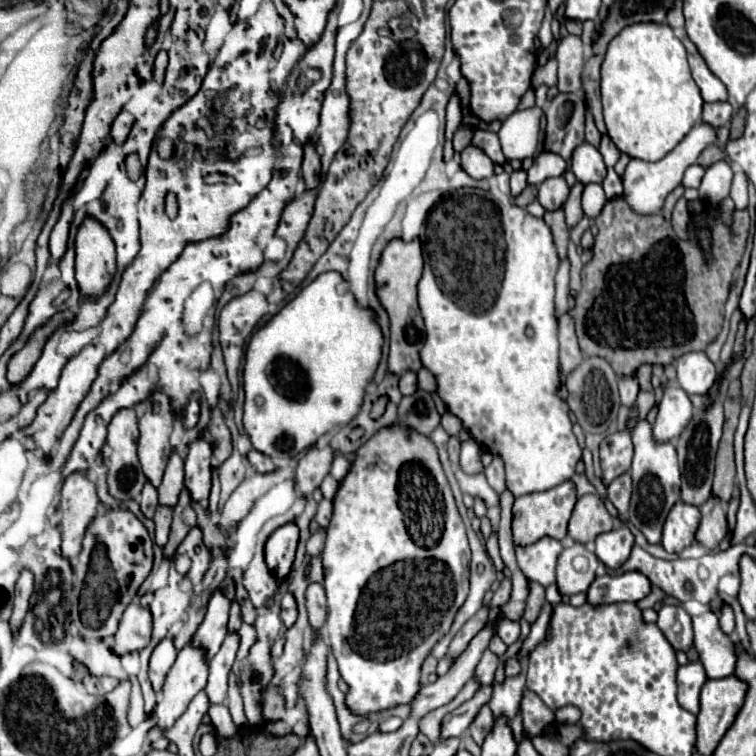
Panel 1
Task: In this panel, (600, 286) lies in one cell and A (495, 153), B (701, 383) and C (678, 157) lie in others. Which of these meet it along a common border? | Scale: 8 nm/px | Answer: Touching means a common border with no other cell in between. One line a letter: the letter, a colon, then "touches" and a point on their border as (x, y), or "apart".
A: apart
B: touches (688, 352)
C: touches (636, 212)

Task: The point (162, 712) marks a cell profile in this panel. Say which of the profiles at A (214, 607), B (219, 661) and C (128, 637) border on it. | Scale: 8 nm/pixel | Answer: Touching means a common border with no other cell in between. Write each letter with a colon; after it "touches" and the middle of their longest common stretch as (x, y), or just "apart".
A: touches (201, 650)
B: touches (207, 675)
C: apart

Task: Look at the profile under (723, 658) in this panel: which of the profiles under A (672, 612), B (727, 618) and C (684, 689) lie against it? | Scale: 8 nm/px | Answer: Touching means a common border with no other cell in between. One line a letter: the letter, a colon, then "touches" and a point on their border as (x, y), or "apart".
A: touches (692, 631)
B: touches (722, 630)
C: touches (703, 669)

